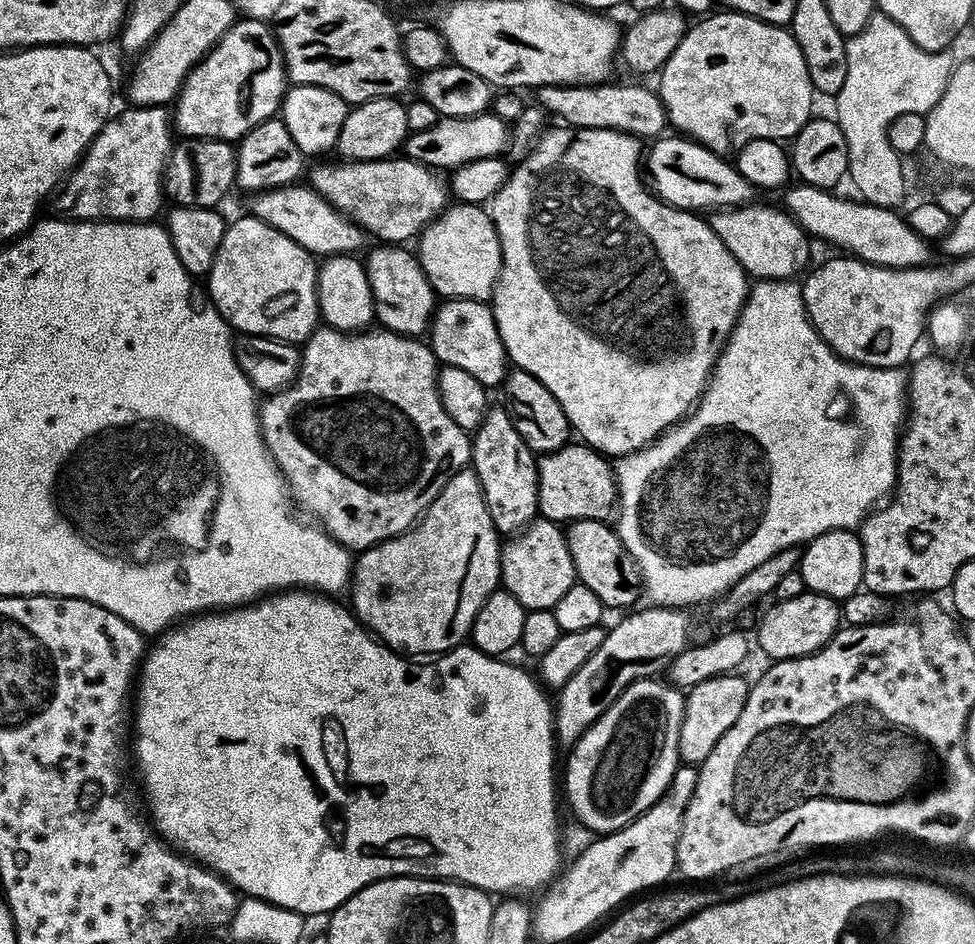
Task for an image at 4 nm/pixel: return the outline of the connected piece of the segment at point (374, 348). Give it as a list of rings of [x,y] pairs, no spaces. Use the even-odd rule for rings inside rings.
[[[327,326],[317,327],[310,339],[303,345],[302,359],[300,362],[300,377],[297,378],[295,384],[293,384],[291,388],[287,388],[287,390],[278,393],[276,396],[267,397],[267,399],[263,401],[260,409],[260,430],[264,433],[264,445],[267,446],[268,453],[270,453],[273,460],[275,460],[276,467],[280,469],[281,474],[284,475],[285,480],[288,481],[288,487],[294,497],[295,503],[299,505],[303,511],[305,508],[305,510],[316,519],[313,521],[318,522],[319,527],[323,528],[328,535],[333,536],[343,548],[347,548],[356,554],[367,553],[369,548],[374,548],[376,545],[384,543],[385,540],[393,540],[395,536],[402,536],[405,532],[412,531],[421,517],[423,517],[424,513],[427,512],[428,507],[442,494],[442,490],[446,490],[446,486],[449,482],[453,480],[460,471],[467,469],[472,462],[473,437],[469,435],[469,433],[464,432],[462,426],[458,426],[458,422],[454,422],[454,418],[450,418],[450,414],[446,414],[446,406],[442,406],[442,398],[438,394],[438,382],[436,381],[438,375],[438,361],[435,354],[433,354],[431,347],[429,347],[427,343],[421,342],[419,339],[410,336],[399,336],[398,334],[394,334],[387,330],[379,330],[380,332],[376,331],[377,330],[365,330],[359,334],[353,334],[350,332],[339,332],[334,328],[329,328]]]

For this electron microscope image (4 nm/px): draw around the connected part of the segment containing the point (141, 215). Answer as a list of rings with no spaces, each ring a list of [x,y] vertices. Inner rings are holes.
[[[129,107],[129,112],[117,115],[98,134],[84,159],[76,165],[76,171],[55,193],[55,215],[69,220],[94,220],[109,224],[151,224],[160,211],[165,211],[166,193],[164,190],[164,171],[168,169],[168,159],[174,147],[174,116],[167,107],[137,108]]]

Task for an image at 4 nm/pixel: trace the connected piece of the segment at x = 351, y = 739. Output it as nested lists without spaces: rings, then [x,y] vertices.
[[[289,590],[289,591],[286,591],[286,592],[278,592],[278,593],[275,593],[275,594],[272,594],[272,595],[269,595],[269,596],[268,596],[268,597],[267,597],[267,598],[265,598],[265,599],[263,599],[263,600],[261,600],[261,601],[259,601],[259,602],[257,602],[257,603],[254,603],[254,604],[250,604],[250,605],[247,605],[247,606],[245,606],[245,607],[243,607],[243,608],[234,608],[234,609],[231,609],[231,610],[228,610],[228,611],[225,611],[225,612],[224,612],[224,613],[223,613],[223,614],[205,614],[205,615],[203,615],[203,616],[198,616],[198,617],[195,617],[195,618],[192,618],[192,619],[189,619],[189,620],[188,620],[188,621],[187,621],[187,623],[185,623],[185,624],[184,624],[184,625],[183,625],[183,626],[177,626],[177,627],[174,627],[174,628],[170,628],[170,629],[168,629],[168,631],[167,631],[167,632],[165,632],[165,633],[163,633],[163,635],[161,635],[161,636],[160,636],[160,637],[159,637],[159,639],[157,639],[157,640],[156,640],[156,641],[155,641],[155,643],[153,643],[153,644],[156,644],[156,643],[157,643],[157,644],[156,644],[156,645],[154,645],[154,646],[153,646],[153,648],[152,648],[152,645],[151,645],[151,648],[150,648],[150,651],[149,651],[149,652],[148,652],[148,653],[147,653],[147,655],[145,655],[145,657],[144,657],[144,663],[143,663],[143,665],[142,665],[142,667],[141,667],[141,669],[140,669],[140,671],[139,671],[139,673],[138,673],[138,687],[137,687],[137,688],[136,688],[136,689],[135,689],[135,692],[134,692],[134,740],[135,740],[135,736],[136,736],[136,764],[137,764],[137,766],[138,766],[138,767],[140,767],[140,776],[141,776],[141,778],[142,778],[142,779],[144,779],[144,796],[145,796],[145,798],[146,798],[146,799],[148,799],[148,808],[149,808],[149,809],[148,809],[148,808],[147,808],[147,811],[148,811],[148,812],[149,812],[149,813],[150,813],[150,820],[151,820],[151,823],[152,823],[152,824],[153,824],[153,825],[154,825],[154,827],[155,827],[155,829],[156,829],[156,831],[157,831],[157,832],[159,832],[159,833],[160,833],[160,838],[161,838],[161,840],[163,840],[163,841],[165,841],[165,842],[167,842],[167,843],[168,843],[168,844],[169,844],[169,845],[171,845],[171,847],[173,847],[173,848],[175,848],[175,849],[176,849],[176,851],[177,851],[177,852],[179,852],[179,853],[181,853],[181,854],[183,854],[183,855],[185,855],[185,856],[187,856],[187,857],[188,857],[188,859],[190,859],[190,860],[194,860],[194,861],[196,861],[196,863],[197,863],[197,864],[203,864],[203,865],[204,865],[204,867],[205,867],[205,868],[207,868],[207,869],[208,869],[208,871],[209,871],[209,872],[215,872],[215,873],[216,873],[216,875],[218,875],[218,876],[221,876],[221,878],[222,878],[222,879],[224,879],[224,880],[227,880],[227,881],[228,881],[228,883],[229,883],[229,884],[231,884],[231,885],[232,885],[232,887],[233,887],[233,888],[235,888],[235,889],[236,889],[236,891],[237,891],[237,893],[240,893],[240,894],[243,894],[243,895],[244,895],[244,896],[245,896],[245,897],[248,897],[248,898],[251,898],[251,899],[254,899],[254,900],[264,900],[264,901],[265,901],[265,902],[267,902],[267,904],[273,904],[273,905],[274,905],[274,906],[278,906],[278,907],[279,907],[279,908],[285,908],[285,909],[286,909],[286,910],[290,910],[290,911],[291,911],[291,912],[297,912],[297,914],[299,914],[299,916],[303,916],[303,917],[305,917],[305,918],[311,918],[311,916],[324,916],[324,915],[325,915],[325,916],[324,916],[324,917],[327,917],[327,916],[328,916],[328,915],[329,915],[329,914],[331,914],[331,913],[334,913],[334,912],[336,912],[336,911],[337,911],[337,910],[339,910],[339,908],[341,908],[341,907],[342,907],[342,906],[343,906],[343,904],[345,904],[345,902],[346,902],[346,901],[348,901],[348,900],[349,900],[349,899],[350,899],[350,898],[354,898],[354,897],[355,897],[355,896],[356,896],[356,895],[358,895],[358,893],[360,893],[360,892],[361,892],[361,891],[362,891],[362,890],[366,890],[366,889],[367,889],[367,888],[368,888],[368,887],[370,887],[370,886],[371,886],[371,884],[377,884],[377,883],[378,883],[378,881],[379,881],[379,880],[395,880],[395,879],[396,879],[396,877],[398,877],[398,876],[415,876],[415,877],[417,877],[417,878],[419,878],[419,879],[421,879],[421,880],[446,880],[446,881],[449,881],[449,882],[451,882],[451,883],[453,883],[453,884],[465,884],[465,885],[466,885],[466,886],[470,886],[470,887],[471,887],[471,888],[477,888],[477,889],[478,889],[478,890],[482,890],[482,891],[483,891],[483,892],[486,892],[486,893],[489,893],[489,894],[491,894],[491,895],[492,895],[492,896],[493,896],[493,897],[496,897],[496,898],[516,898],[516,897],[519,897],[519,896],[520,896],[520,895],[521,895],[521,894],[524,894],[524,893],[520,893],[520,892],[536,892],[536,891],[538,891],[538,892],[537,892],[537,893],[539,893],[539,892],[540,892],[540,891],[541,891],[541,890],[544,890],[544,889],[547,889],[547,888],[548,888],[548,887],[549,887],[549,885],[551,885],[551,884],[552,884],[552,883],[553,883],[553,881],[555,881],[555,880],[556,880],[556,879],[557,879],[557,877],[559,877],[559,876],[560,876],[560,875],[561,875],[561,872],[562,872],[562,864],[561,864],[561,868],[560,868],[560,804],[559,804],[559,802],[558,802],[558,801],[556,801],[556,752],[557,752],[557,753],[558,753],[558,745],[557,745],[557,743],[556,743],[556,714],[555,714],[555,711],[554,711],[554,704],[553,704],[553,701],[551,701],[551,702],[550,702],[550,701],[548,701],[548,696],[549,696],[549,693],[548,693],[548,692],[547,692],[547,691],[545,691],[545,689],[544,689],[544,688],[543,688],[543,687],[542,687],[542,684],[541,684],[541,681],[540,681],[540,680],[539,680],[539,679],[537,679],[537,677],[536,677],[536,676],[535,676],[535,675],[533,675],[533,673],[532,673],[532,676],[533,676],[533,677],[532,677],[532,676],[531,676],[531,674],[530,674],[530,673],[528,673],[528,672],[527,672],[527,670],[526,670],[526,669],[524,669],[524,668],[515,668],[515,666],[514,666],[514,665],[512,665],[512,664],[507,664],[507,662],[508,662],[508,660],[507,660],[507,659],[504,659],[504,658],[497,658],[497,657],[495,657],[495,656],[487,656],[487,654],[485,654],[485,653],[482,653],[482,652],[480,652],[480,651],[479,651],[479,649],[477,649],[477,648],[476,648],[476,647],[475,647],[475,646],[461,646],[461,647],[458,647],[458,648],[456,648],[456,649],[454,649],[454,650],[453,650],[453,651],[452,651],[452,652],[449,652],[449,653],[448,653],[448,655],[447,655],[447,656],[441,656],[441,657],[439,657],[439,659],[437,659],[437,660],[436,660],[436,661],[435,661],[435,662],[413,662],[413,661],[412,661],[412,660],[411,660],[411,659],[408,659],[408,658],[405,658],[405,657],[404,657],[404,656],[403,656],[403,655],[401,655],[401,653],[400,653],[400,652],[399,652],[399,651],[396,651],[396,650],[393,650],[393,652],[391,652],[391,650],[390,650],[390,649],[388,649],[388,648],[391,648],[391,647],[388,647],[388,646],[385,646],[385,645],[384,645],[384,644],[383,644],[383,643],[381,643],[381,641],[380,641],[380,640],[379,640],[379,639],[377,639],[377,637],[376,637],[376,636],[375,636],[375,635],[373,635],[373,633],[372,633],[372,632],[371,632],[371,631],[369,631],[369,629],[367,629],[367,628],[365,628],[365,627],[364,627],[364,625],[363,625],[363,624],[361,624],[361,623],[360,623],[360,621],[359,621],[359,620],[357,620],[357,619],[356,619],[356,617],[355,617],[355,615],[354,615],[354,612],[353,612],[353,609],[352,609],[352,608],[351,608],[351,607],[348,607],[348,606],[345,606],[345,608],[343,608],[343,606],[342,606],[342,605],[340,605],[340,604],[339,604],[339,603],[340,603],[340,602],[341,602],[341,601],[340,601],[340,600],[339,600],[339,599],[336,599],[336,598],[333,598],[333,597],[331,597],[331,596],[326,596],[326,595],[323,595],[323,594],[321,594],[321,593],[319,593],[319,592],[314,592],[314,591],[311,591],[311,590]]]

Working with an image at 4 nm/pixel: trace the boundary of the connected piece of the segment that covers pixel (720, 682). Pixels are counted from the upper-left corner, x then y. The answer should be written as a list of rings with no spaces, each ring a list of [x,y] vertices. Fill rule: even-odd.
[[[740,674],[714,677],[696,685],[687,693],[684,701],[684,721],[680,735],[680,759],[685,765],[699,766],[705,764],[714,754],[714,746],[734,730],[734,722],[742,718],[742,710],[746,710],[749,681],[744,681]]]

